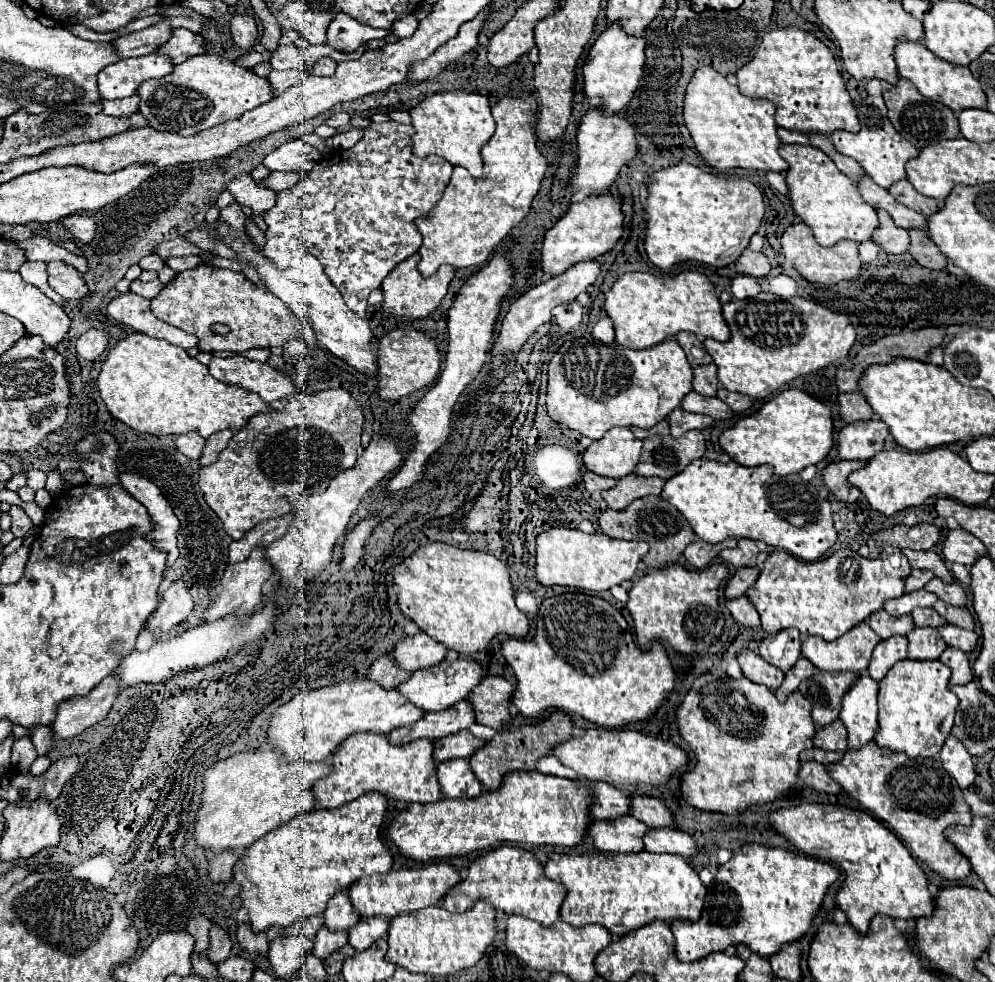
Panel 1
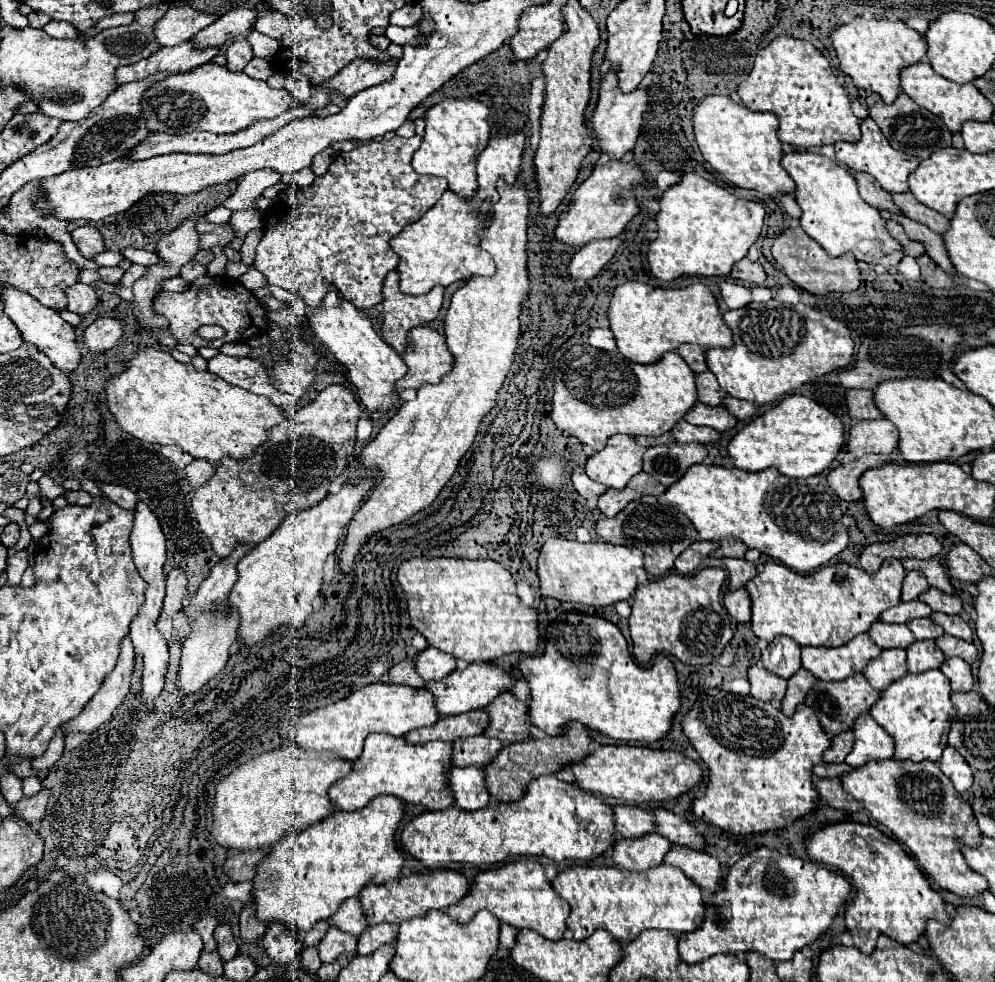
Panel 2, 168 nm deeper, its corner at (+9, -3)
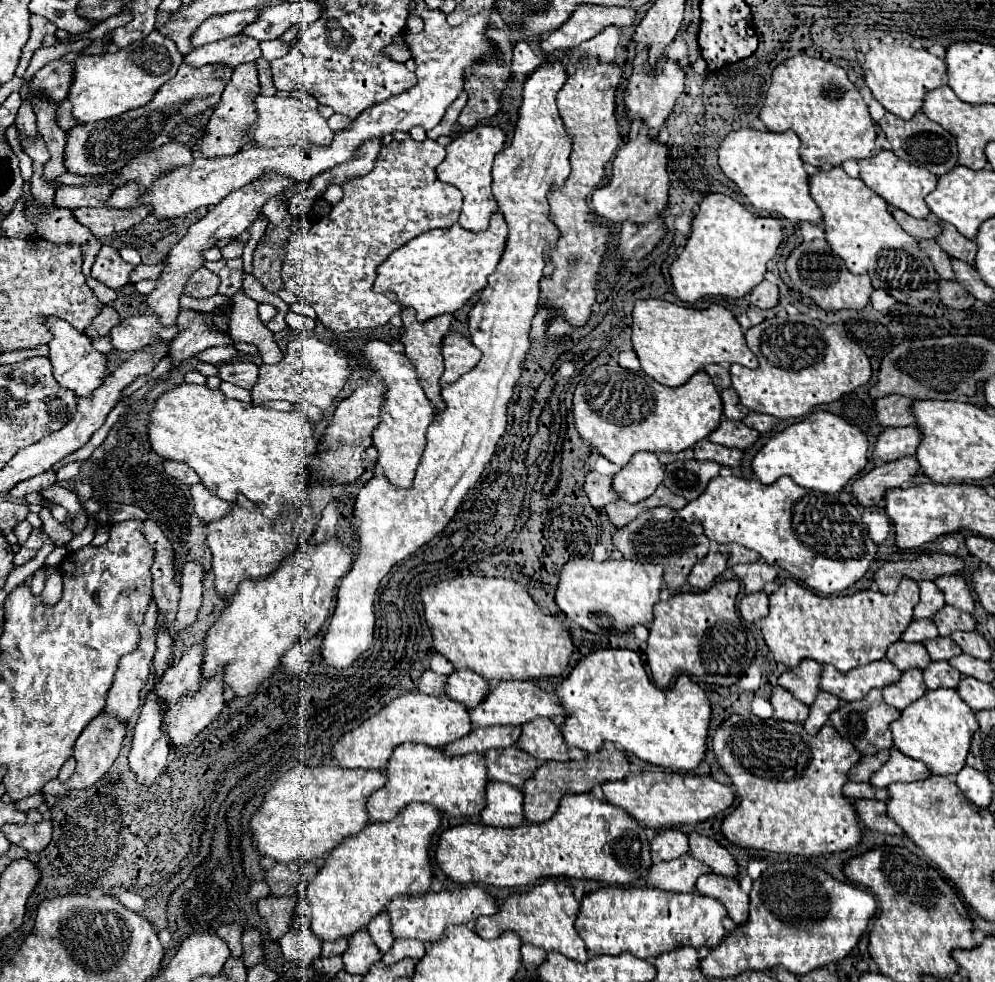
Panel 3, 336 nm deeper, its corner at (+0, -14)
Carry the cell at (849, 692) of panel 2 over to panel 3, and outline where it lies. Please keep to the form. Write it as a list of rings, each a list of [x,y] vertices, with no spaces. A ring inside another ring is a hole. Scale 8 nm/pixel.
[[[869,691],[865,699],[859,701],[851,701],[851,703],[841,703],[837,711],[833,711],[829,715],[829,723],[839,731],[839,735],[843,735],[843,739],[851,741],[851,745],[855,745],[855,749],[863,755],[871,755],[877,753],[881,749],[889,749],[893,747],[893,739],[891,739],[891,731],[889,731],[889,723],[899,719],[899,711],[891,705],[887,705],[881,697],[881,691]]]

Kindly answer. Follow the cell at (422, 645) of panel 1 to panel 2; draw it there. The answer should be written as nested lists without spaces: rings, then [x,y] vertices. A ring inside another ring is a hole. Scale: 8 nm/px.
[[[426,648],[426,652],[420,652],[418,658],[414,660],[418,674],[430,682],[430,680],[442,680],[450,672],[456,670],[456,658],[438,650],[438,648]]]

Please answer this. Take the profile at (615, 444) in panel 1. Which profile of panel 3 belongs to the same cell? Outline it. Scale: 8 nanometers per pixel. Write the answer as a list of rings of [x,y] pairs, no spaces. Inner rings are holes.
[[[637,451],[631,461],[619,473],[615,473],[611,485],[619,499],[639,503],[647,499],[657,489],[657,485],[661,485],[663,473],[665,467],[655,453]]]

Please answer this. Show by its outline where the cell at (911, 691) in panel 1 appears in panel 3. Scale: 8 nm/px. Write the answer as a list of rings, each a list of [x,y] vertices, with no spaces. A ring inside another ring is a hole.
[[[955,689],[927,691],[921,699],[901,711],[901,717],[891,723],[893,743],[907,757],[919,759],[933,775],[955,775],[963,769],[969,753],[971,737],[977,731],[975,713],[959,699]]]

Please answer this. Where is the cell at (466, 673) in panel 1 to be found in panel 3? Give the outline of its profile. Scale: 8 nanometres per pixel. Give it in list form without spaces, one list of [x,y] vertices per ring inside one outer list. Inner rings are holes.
[[[499,681],[491,685],[491,691],[477,707],[469,709],[469,719],[473,727],[489,727],[489,725],[523,725],[533,721],[535,717],[555,717],[563,715],[563,709],[555,697],[537,687],[535,681]]]

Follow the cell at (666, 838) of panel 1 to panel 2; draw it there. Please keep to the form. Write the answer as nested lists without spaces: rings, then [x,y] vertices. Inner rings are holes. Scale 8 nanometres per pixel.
[[[674,846],[674,852],[670,852],[670,856],[666,856],[664,862],[680,868],[692,882],[696,882],[700,888],[706,888],[712,894],[718,892],[718,888],[722,888],[722,880],[726,874],[718,858],[706,852],[694,852],[690,848]]]

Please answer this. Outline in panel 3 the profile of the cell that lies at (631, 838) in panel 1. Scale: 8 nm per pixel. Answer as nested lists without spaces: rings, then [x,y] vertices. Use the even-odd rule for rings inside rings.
[[[691,855],[671,859],[671,863],[653,863],[647,873],[647,885],[667,891],[693,891],[699,875],[709,873],[709,867]]]

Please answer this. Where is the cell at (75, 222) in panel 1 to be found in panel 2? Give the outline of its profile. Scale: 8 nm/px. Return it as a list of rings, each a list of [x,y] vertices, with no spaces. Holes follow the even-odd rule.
[[[80,226],[80,228],[76,228],[72,232],[72,240],[78,246],[80,254],[84,258],[88,258],[88,260],[92,260],[96,254],[100,254],[100,252],[106,250],[102,234],[94,226]]]

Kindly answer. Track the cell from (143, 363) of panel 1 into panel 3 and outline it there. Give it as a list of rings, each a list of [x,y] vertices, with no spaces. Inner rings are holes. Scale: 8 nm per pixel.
[[[181,383],[175,389],[165,391],[155,407],[149,411],[147,435],[153,451],[163,459],[185,461],[191,469],[195,469],[201,477],[201,483],[215,491],[221,499],[235,503],[237,491],[243,493],[251,501],[259,501],[259,507],[275,519],[283,509],[287,499],[293,499],[303,493],[307,485],[307,465],[309,457],[315,455],[317,439],[313,437],[313,429],[303,415],[297,411],[271,411],[253,403],[241,403],[237,399],[229,399],[221,389],[209,389],[207,385]]]

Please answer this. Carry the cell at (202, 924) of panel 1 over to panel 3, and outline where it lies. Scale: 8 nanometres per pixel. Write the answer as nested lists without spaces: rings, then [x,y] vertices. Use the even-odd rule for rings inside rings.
[[[223,925],[217,929],[217,937],[221,937],[227,943],[231,957],[241,957],[241,953],[243,953],[241,933],[243,933],[243,929],[239,925]]]

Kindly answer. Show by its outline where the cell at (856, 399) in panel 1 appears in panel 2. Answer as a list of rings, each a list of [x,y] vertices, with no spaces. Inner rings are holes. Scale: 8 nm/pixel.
[[[850,390],[848,396],[848,414],[858,420],[874,420],[882,418],[884,414],[878,410],[874,402],[874,392],[872,390]]]

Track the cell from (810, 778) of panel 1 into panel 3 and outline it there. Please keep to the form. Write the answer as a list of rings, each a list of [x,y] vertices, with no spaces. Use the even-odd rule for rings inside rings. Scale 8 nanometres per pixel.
[[[855,799],[853,807],[857,811],[859,821],[863,821],[863,825],[867,829],[881,831],[881,833],[891,833],[891,835],[893,833],[903,833],[899,829],[899,825],[885,815],[885,803],[877,801],[877,799]]]

